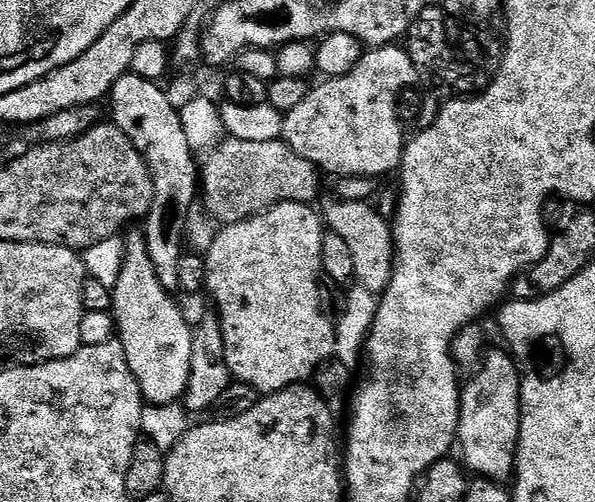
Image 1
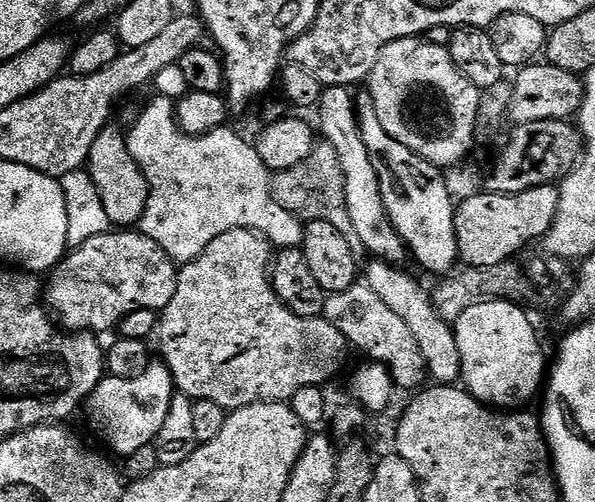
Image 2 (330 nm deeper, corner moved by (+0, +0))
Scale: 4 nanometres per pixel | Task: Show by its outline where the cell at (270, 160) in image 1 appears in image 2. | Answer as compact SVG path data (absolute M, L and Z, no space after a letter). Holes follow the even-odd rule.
M320 142L312 149L312 153L298 166L290 166L290 170L282 170L272 177L272 197L282 210L294 214L302 222L317 220L330 222L350 242L350 250L358 254L364 252L362 238L354 234L354 225L350 223L350 213L346 211L346 178L342 174L342 162L338 162L338 153L334 146Z

